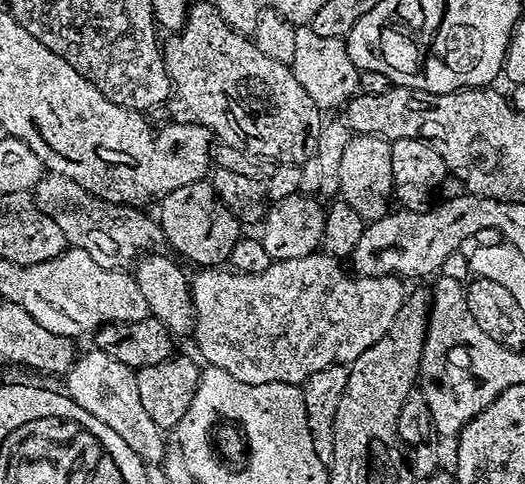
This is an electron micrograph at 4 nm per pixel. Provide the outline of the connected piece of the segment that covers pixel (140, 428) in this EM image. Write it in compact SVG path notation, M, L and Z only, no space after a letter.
M96 347L85 358L78 360L68 373L64 374L64 392L83 411L95 415L99 423L107 423L111 431L123 435L127 447L131 451L141 454L142 461L164 462L165 437L162 426L153 421L153 414L148 413L143 407L143 399L139 399L139 387L137 386L137 374L128 365L119 363L110 353L104 353Z

